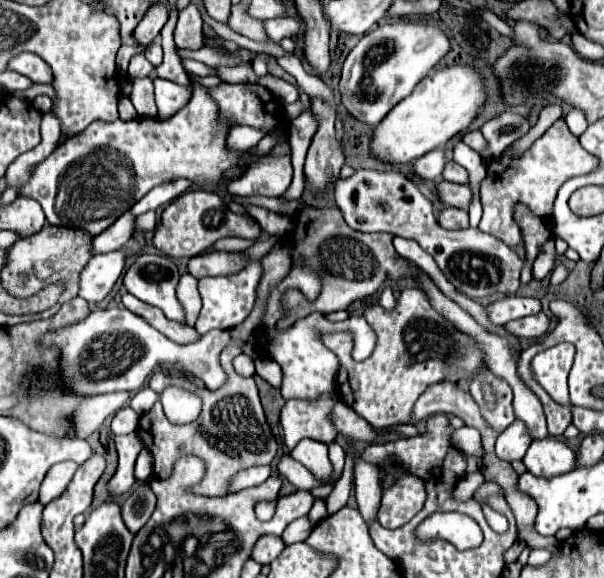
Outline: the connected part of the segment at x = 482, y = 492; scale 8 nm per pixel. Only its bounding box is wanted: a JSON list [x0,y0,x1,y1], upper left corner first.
[475,482,503,502]

